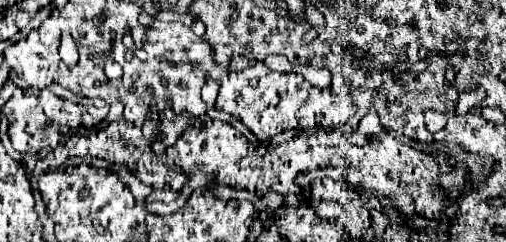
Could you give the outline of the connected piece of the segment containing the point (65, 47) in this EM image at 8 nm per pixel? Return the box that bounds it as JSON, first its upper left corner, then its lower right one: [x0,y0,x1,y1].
[59,33,79,66]

